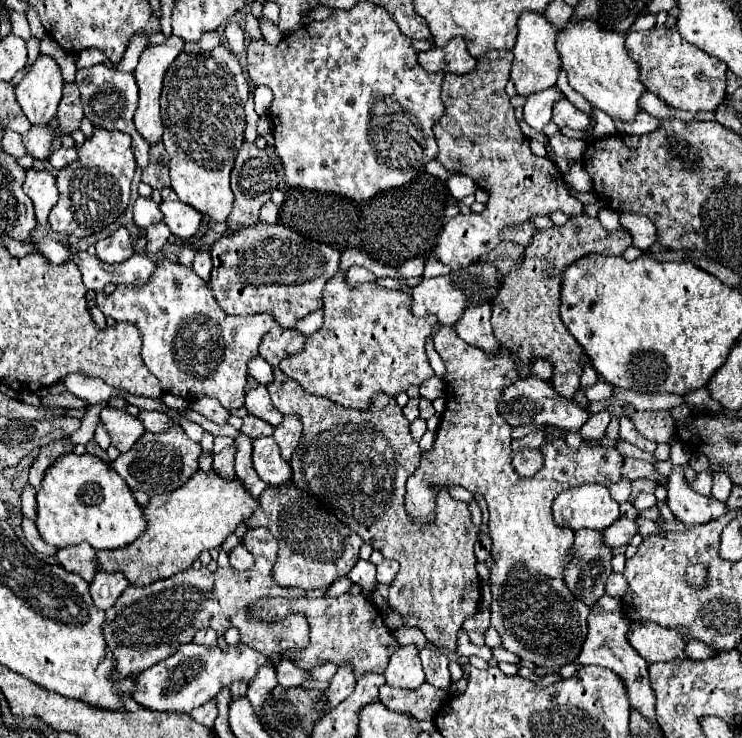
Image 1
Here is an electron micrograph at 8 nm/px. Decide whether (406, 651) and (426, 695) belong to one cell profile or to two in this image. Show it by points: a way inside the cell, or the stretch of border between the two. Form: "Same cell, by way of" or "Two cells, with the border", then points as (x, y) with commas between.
Two cells, with the border (386, 683), (389, 686), (398, 689), (407, 689), (411, 691), (417, 690), (417, 688), (421, 688), (421, 686), (426, 681)

